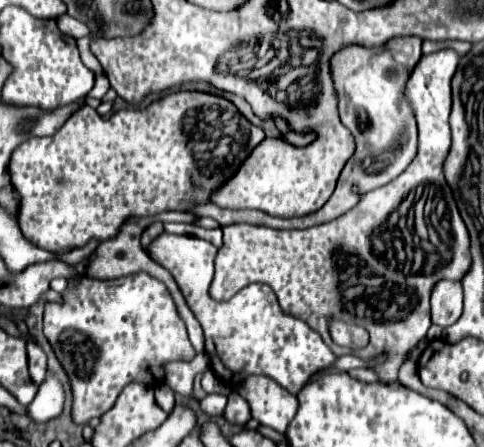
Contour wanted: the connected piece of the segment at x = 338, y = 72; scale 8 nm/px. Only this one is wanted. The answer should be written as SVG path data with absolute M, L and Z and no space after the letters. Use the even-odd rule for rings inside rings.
M396 36L378 48L346 46L332 56L330 72L338 94L338 112L342 124L356 138L356 154L352 156L350 164L344 166L334 194L318 212L302 218L286 220L286 218L274 218L260 210L224 210L210 202L198 208L198 216L210 216L220 226L242 222L252 226L268 226L276 230L310 228L314 224L324 224L348 212L358 202L360 194L392 182L400 172L406 170L406 166L416 156L416 120L414 120L414 110L406 100L406 82L418 60L422 58L420 46L422 40L418 36ZM390 50L396 50L396 58Z

